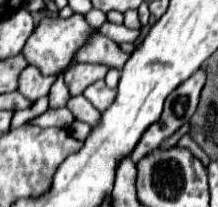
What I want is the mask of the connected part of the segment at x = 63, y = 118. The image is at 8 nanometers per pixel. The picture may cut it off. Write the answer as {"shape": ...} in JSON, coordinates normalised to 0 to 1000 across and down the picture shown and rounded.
{"shape":[[[243,522],[197,541],[188,560],[170,560],[161,580],[142,580],[151,599],[188,609],[188,618],[220,618],[220,609],[261,618],[312,618],[344,580],[330,541],[307,522]]]}

